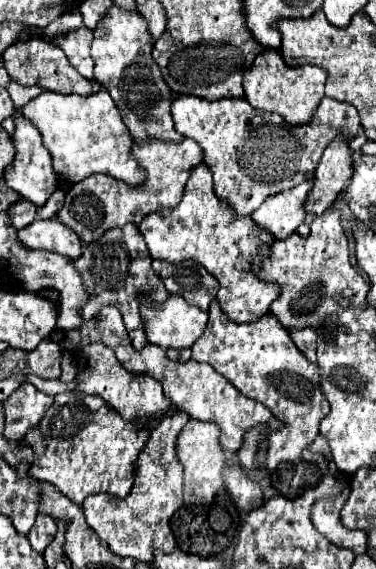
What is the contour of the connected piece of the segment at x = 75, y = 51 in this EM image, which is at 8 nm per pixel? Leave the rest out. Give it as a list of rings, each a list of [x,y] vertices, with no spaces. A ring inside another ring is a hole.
[[[78,28],[74,32],[68,32],[68,34],[60,34],[56,38],[46,38],[48,42],[52,42],[54,46],[62,48],[66,58],[70,60],[72,66],[76,66],[76,70],[88,78],[88,80],[94,80],[94,74],[92,74],[92,58],[88,54],[88,46],[92,42],[92,30],[88,28]]]

